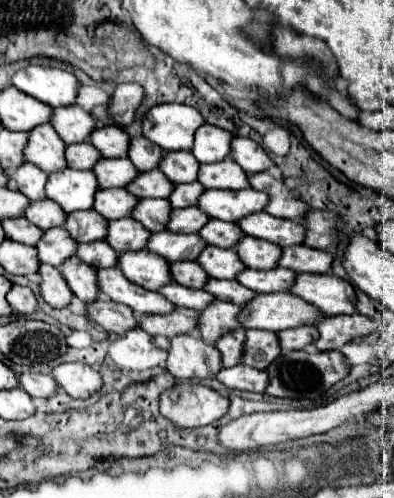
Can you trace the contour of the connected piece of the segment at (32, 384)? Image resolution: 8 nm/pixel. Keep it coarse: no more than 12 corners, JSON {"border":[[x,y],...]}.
{"border":[[21,373],[19,385],[31,397],[49,397],[57,387],[51,375]]}

